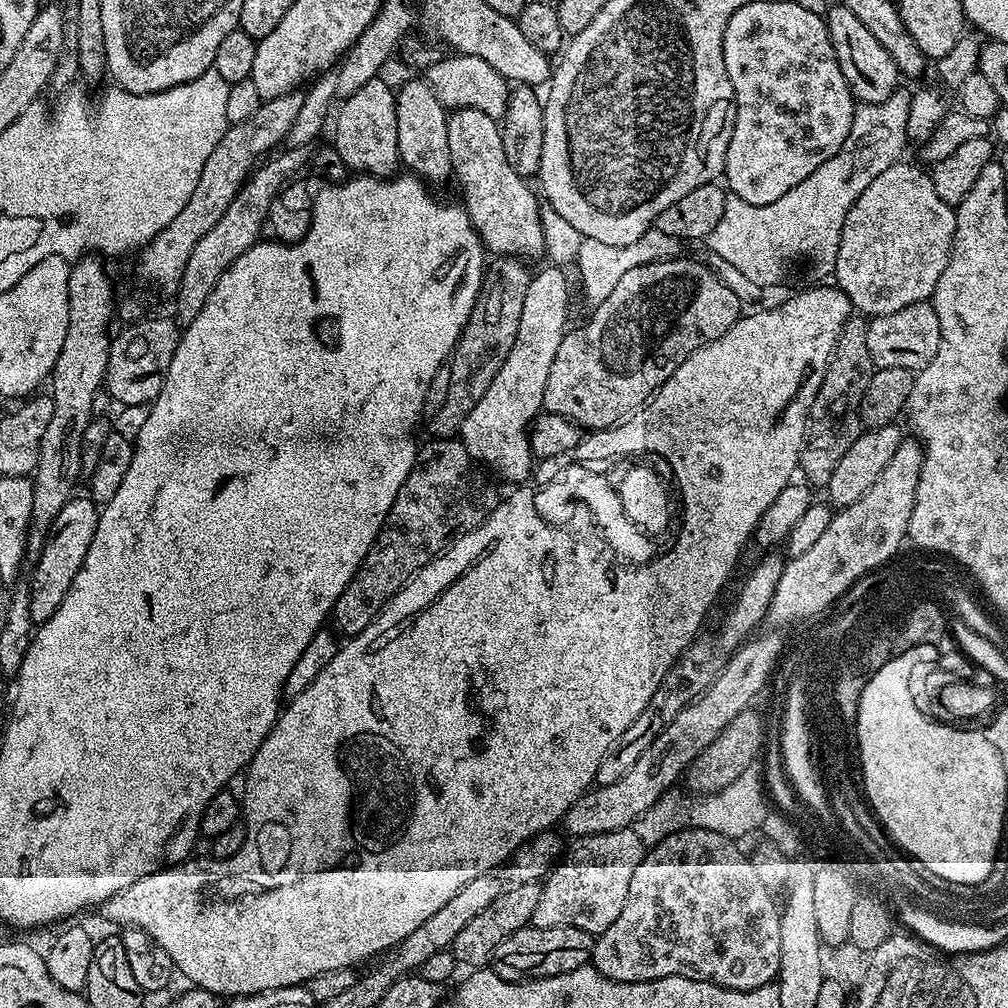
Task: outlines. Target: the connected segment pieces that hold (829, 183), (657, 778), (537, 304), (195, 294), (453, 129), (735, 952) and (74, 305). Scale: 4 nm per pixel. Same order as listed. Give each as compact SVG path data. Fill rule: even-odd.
M898 90L890 94L886 102L860 104L842 150L822 162L822 166L818 166L810 178L794 186L794 190L782 194L778 202L754 206L729 195L718 226L714 226L706 238L706 244L712 247L711 255L730 262L730 266L746 274L746 278L758 282L762 290L782 283L792 260L809 260L818 271L831 273L836 266L842 226L846 214L850 214L850 206L854 206L858 194L862 194L882 170L901 163L903 156L900 155L904 147L909 147L911 101L911 91Z
M759 636L741 644L728 657L716 681L661 728L654 742L642 750L642 758L638 758L638 762L634 762L634 766L630 766L618 782L593 787L580 796L574 806L570 806L562 821L562 828L569 832L569 837L593 836L633 827L641 814L663 799L667 793L664 791L679 776L681 779L687 773L698 754L702 754L702 750L706 750L706 746L710 746L710 742L714 742L714 738L718 738L718 734L722 734L722 730L726 730L726 726L730 726L740 712L749 711L751 704L748 703L764 687L769 687L773 671L786 648L780 636Z
M548 266L545 272L536 272L533 275L530 286L526 286L526 294L522 298L522 318L518 318L518 338L514 338L514 346L510 350L510 354L506 354L506 362L502 362L502 370L498 370L498 374L494 377L494 382L490 382L490 390L486 390L486 394L482 394L482 398L478 398L478 406L474 406L474 410L470 410L470 414L466 414L466 418L462 422L458 433L459 440L466 446L466 450L471 454L472 459L477 465L483 466L489 473L497 472L504 480L509 480L509 485L516 486L533 475L534 472L534 457L530 450L528 442L528 427L533 418L536 417L543 409L544 395L546 394L546 378L550 375L550 365L554 362L554 354L558 354L558 346L562 346L562 338L568 324L568 280L563 276L563 271L557 270L555 267Z
M288 146L276 155L267 159L264 162L266 164L261 163L253 171L240 188L240 193L234 198L234 202L226 206L226 214L222 214L222 218L218 218L218 222L214 222L214 226L210 226L210 230L202 234L202 238L198 238L198 246L190 250L186 270L174 293L176 299L174 316L181 325L187 326L190 322L194 322L194 318L198 318L202 306L206 306L206 298L214 294L214 286L218 286L218 278L222 278L222 274L226 274L226 270L230 270L230 266L238 262L238 258L242 258L242 254L246 254L246 250L253 248L261 239L260 231L263 228L265 231L268 212L274 207L277 197L285 191L284 183L310 160L309 149L304 146Z
M457 108L448 117L448 125L446 126L446 135L447 135L448 144L450 145L450 162L452 163L452 174L453 174L455 183L457 182L460 183L460 192L462 195L464 195L464 200L462 199L462 207L464 207L465 210L467 210L468 217L470 218L470 222L472 223L473 228L476 229L476 232L480 236L481 244L484 245L485 249L487 249L489 253L495 254L496 256L514 256L517 258L523 258L525 261L528 261L528 262L533 262L532 260L536 260L538 258L541 259L541 257L545 255L544 246L543 246L543 236L542 236L542 218L540 217L541 201L538 199L537 193L534 191L534 188L533 188L534 193L532 193L531 186L528 185L527 182L524 181L522 177L520 177L520 176L523 176L521 169L515 168L515 166L511 164L510 161L506 158L506 150L504 149L504 134L503 134L501 125L494 118L490 118L490 114L482 114L482 110L472 110L470 108Z
M685 826L680 831L671 833L662 842L651 845L645 851L642 862L638 862L638 870L634 870L634 878L630 878L630 894L626 894L626 906L622 906L622 914L610 922L605 932L595 937L592 945L591 967L598 969L606 978L614 982L646 982L667 976L685 976L691 980L701 980L717 984L730 990L749 992L756 987L773 983L779 974L779 955L781 953L781 905L776 905L773 889L767 888L758 878L755 863L740 853L740 844L699 826Z
M88 254L75 261L70 267L68 283L68 329L66 342L62 342L62 354L52 368L50 395L54 402L54 415L42 436L39 462L33 473L34 510L32 527L29 529L25 546L27 555L39 557L47 531L62 506L72 499L78 478L81 479L81 446L86 426L94 419L91 406L95 391L104 384L108 369L108 345L110 331L108 323L117 311L118 304L112 301L112 280L104 269L105 261Z

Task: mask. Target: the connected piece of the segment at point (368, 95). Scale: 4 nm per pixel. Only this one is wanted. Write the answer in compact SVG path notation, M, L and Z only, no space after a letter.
M384 78L371 80L366 82L366 86L362 86L362 90L343 97L341 104L344 105L341 106L340 113L338 108L334 116L334 146L338 154L342 154L343 164L356 174L391 177L401 167L398 154L398 114L393 85L388 85Z

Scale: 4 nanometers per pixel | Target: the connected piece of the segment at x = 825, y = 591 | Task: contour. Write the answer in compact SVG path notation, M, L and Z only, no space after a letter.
M904 438L870 490L852 505L841 507L818 542L801 556L785 563L768 607L766 620L769 625L792 624L826 611L856 580L883 569L897 555L913 513L923 461L923 445L914 438Z

